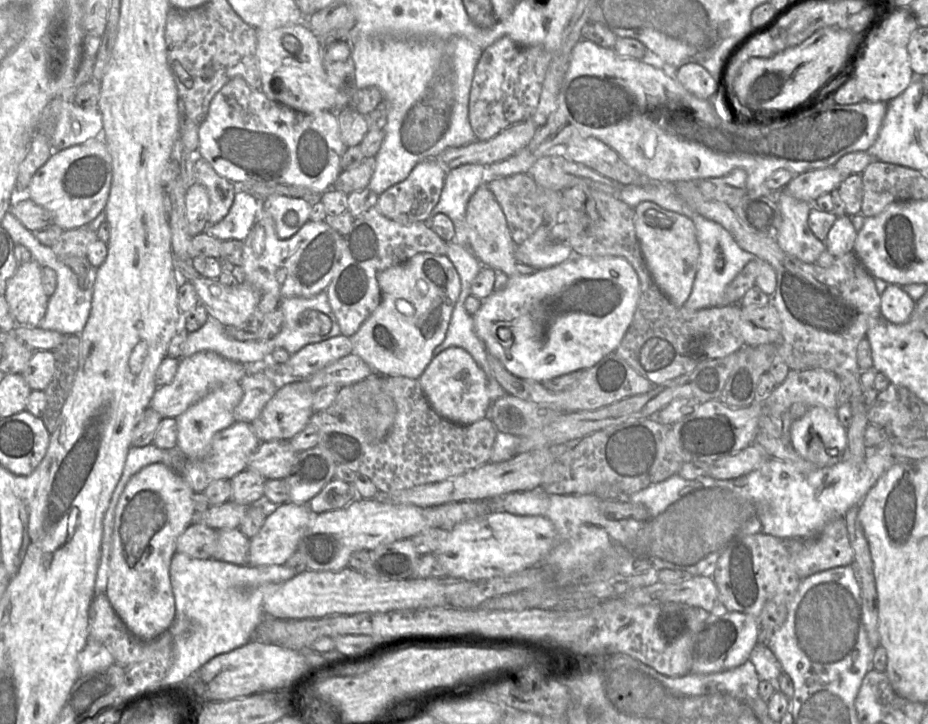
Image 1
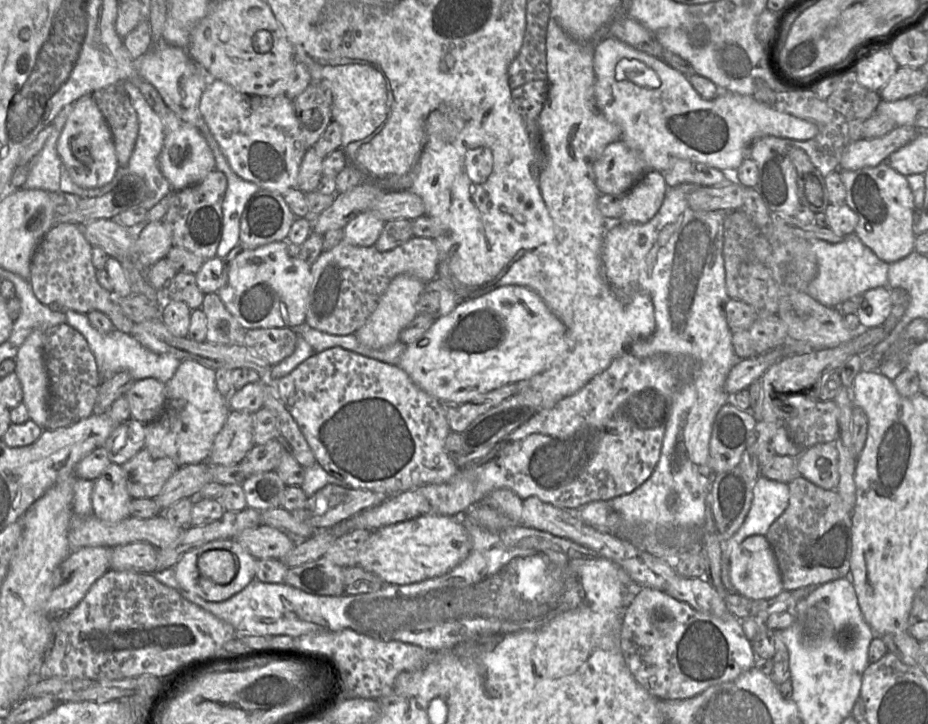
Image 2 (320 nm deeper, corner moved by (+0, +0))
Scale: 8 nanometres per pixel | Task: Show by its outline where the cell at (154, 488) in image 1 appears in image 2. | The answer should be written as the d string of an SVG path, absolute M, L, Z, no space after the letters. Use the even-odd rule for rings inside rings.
M111 463L94 480L93 515L106 522L118 522L130 517L131 496L127 491L128 476L122 465Z

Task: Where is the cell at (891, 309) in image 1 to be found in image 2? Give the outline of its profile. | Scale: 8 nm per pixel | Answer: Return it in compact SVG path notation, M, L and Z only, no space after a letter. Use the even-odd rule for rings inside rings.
M877 287L870 289L858 297L859 317L863 329L875 328L883 325L892 312L891 289Z

